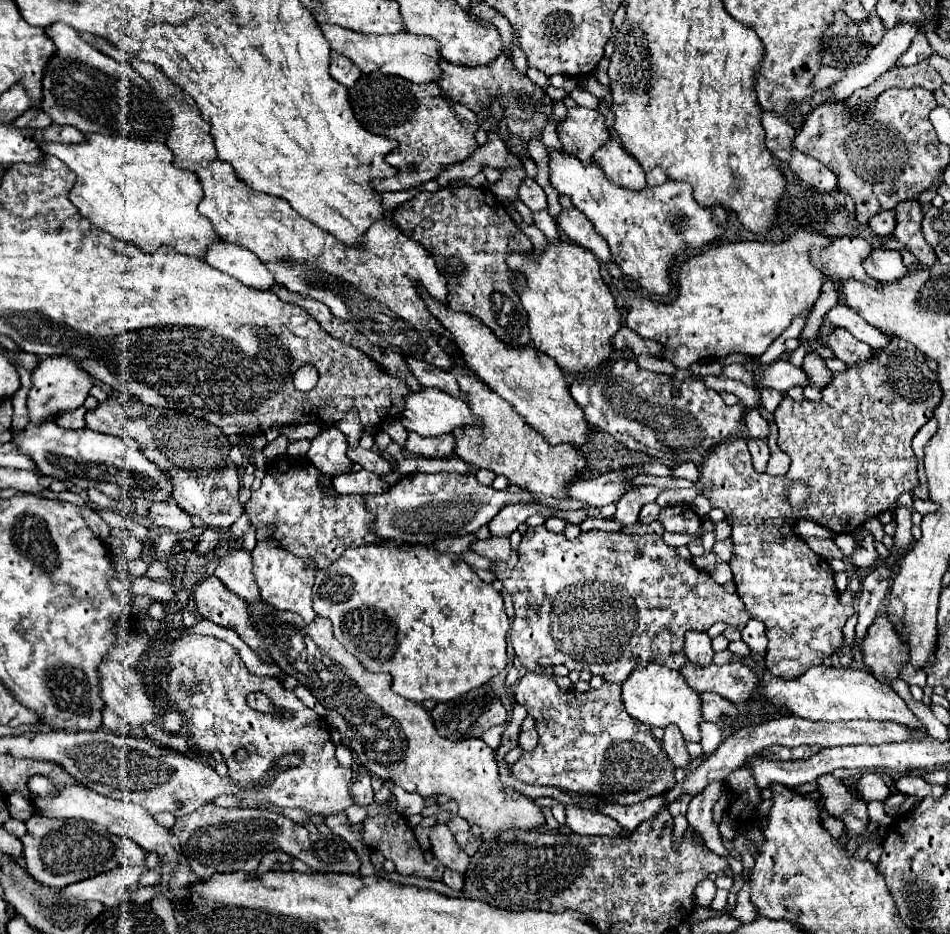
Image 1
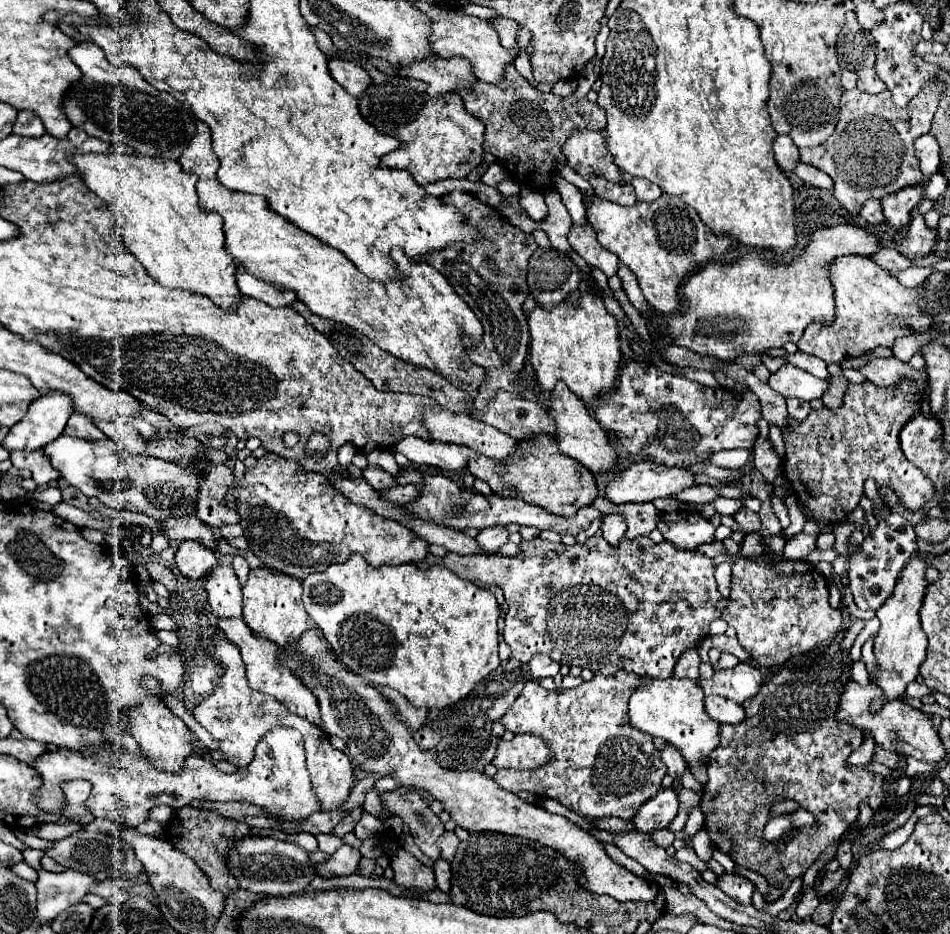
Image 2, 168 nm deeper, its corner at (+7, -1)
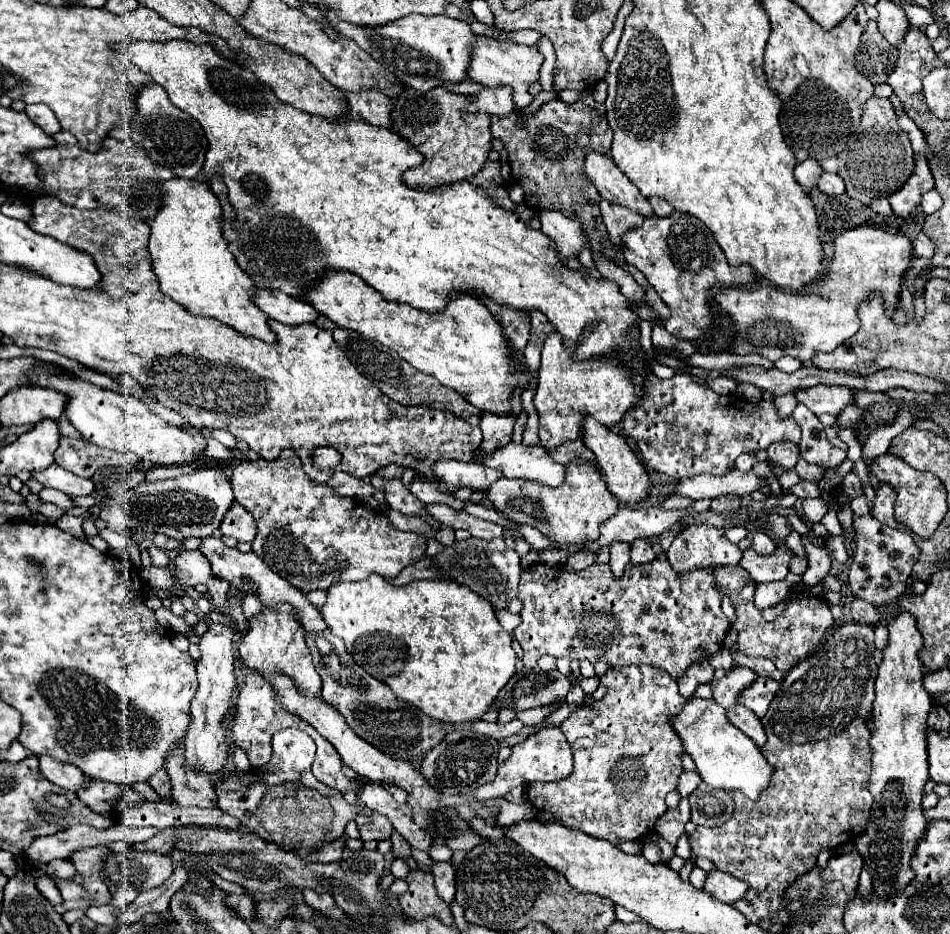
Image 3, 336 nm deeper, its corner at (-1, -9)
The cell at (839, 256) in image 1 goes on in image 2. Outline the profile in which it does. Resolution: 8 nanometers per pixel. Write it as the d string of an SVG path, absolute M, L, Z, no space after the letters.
M843 255L833 259L827 267L827 275L835 289L835 321L811 323L797 343L799 351L815 355L825 363L839 363L847 355L861 355L875 347L891 347L897 337L913 333L911 329L915 329L915 333L925 333L931 327L931 317L917 307L919 293L903 287L869 257Z

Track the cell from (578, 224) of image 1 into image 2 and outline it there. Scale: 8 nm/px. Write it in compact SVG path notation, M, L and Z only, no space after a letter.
M573 223L571 231L569 231L569 243L587 261L587 265L601 269L607 277L617 273L619 257L599 245L591 225L577 225L577 223Z

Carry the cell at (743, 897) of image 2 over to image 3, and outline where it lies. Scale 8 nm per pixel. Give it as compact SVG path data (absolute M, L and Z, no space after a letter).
M713 869L713 871L707 873L703 889L709 895L723 901L723 903L735 903L747 891L747 883L743 883L741 879L737 879L733 875L727 875L727 873L719 871L719 869Z

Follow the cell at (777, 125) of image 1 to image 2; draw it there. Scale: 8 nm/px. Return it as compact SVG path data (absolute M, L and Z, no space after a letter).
M777 135L773 141L773 153L775 161L783 171L793 171L795 165L799 163L799 151L789 139L789 135Z

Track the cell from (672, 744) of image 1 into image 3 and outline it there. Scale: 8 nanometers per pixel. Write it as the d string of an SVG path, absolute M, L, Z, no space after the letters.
M683 771L681 773L681 777L679 777L679 785L677 785L677 791L679 791L679 795L681 797L689 797L693 791L695 791L695 787L701 783L701 777L695 773L695 771Z

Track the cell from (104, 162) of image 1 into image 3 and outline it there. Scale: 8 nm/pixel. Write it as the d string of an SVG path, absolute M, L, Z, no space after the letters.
M171 179L163 183L165 199L163 207L159 209L157 217L149 223L151 227L151 237L149 237L149 251L153 259L153 269L155 275L159 277L161 291L171 297L175 303L179 303L183 309L187 309L193 315L207 315L213 317L235 331L239 331L245 337L255 337L267 343L275 341L275 333L269 327L267 313L259 311L255 307L255 291L253 291L253 281L249 279L247 273L239 269L235 263L231 251L227 249L227 241L221 235L221 205L213 191L203 183L203 181L191 181L191 179Z

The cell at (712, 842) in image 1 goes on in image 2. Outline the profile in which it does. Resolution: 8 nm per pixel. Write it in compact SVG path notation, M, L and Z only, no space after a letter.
M649 679L647 685L637 687L629 697L629 723L653 737L661 737L673 743L691 765L693 777L705 785L707 783L707 755L719 745L719 723L709 719L703 707L703 691L697 681L689 679Z

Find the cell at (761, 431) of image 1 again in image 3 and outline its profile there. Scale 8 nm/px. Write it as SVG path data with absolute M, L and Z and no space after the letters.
M803 537L803 547L805 547L807 555L809 555L809 567L803 573L803 583L807 587L813 587L813 585L817 585L829 573L829 569L831 569L831 557L829 557L827 549L815 547L805 537Z

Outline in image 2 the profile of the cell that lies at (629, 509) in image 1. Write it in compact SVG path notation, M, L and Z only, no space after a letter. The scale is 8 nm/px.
M605 515L603 517L603 525L601 525L601 531L603 531L603 537L611 543L611 545L617 545L619 539L625 535L627 531L627 523L623 523L623 515Z

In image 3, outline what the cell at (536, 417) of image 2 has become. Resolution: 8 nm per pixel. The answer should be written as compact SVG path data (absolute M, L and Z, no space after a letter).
M565 441L563 445L559 445L555 451L549 451L549 455L557 461L557 463L571 463L573 459L583 459L583 461L593 461L597 463L595 455L583 445L583 441Z

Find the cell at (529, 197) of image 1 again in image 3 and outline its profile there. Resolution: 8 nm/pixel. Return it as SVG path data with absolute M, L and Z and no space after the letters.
M539 211L541 231L555 239L557 249L563 257L579 257L581 249L589 243L581 223L565 217L561 211Z

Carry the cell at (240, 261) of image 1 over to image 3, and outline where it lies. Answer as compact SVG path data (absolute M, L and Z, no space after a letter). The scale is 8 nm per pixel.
M255 289L255 303L261 311L269 315L269 319L275 319L285 325L301 325L301 323L313 323L321 313L315 311L309 303L301 299L291 299L289 295L283 295L279 291L265 291Z

